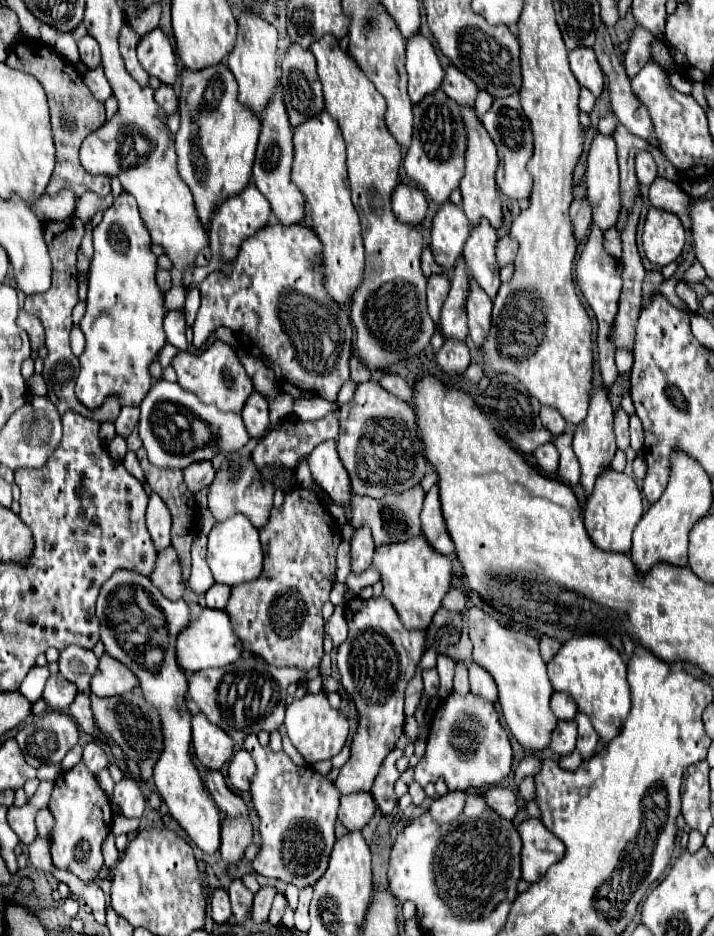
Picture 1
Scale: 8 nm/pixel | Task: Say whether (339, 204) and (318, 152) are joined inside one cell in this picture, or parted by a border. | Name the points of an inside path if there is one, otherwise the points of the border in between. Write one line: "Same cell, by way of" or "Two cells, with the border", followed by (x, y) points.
Same cell, by way of (336, 205)

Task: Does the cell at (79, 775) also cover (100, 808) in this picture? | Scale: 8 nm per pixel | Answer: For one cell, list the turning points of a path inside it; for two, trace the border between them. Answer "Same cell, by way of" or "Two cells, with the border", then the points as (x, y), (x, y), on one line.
Same cell, by way of (92, 790)

